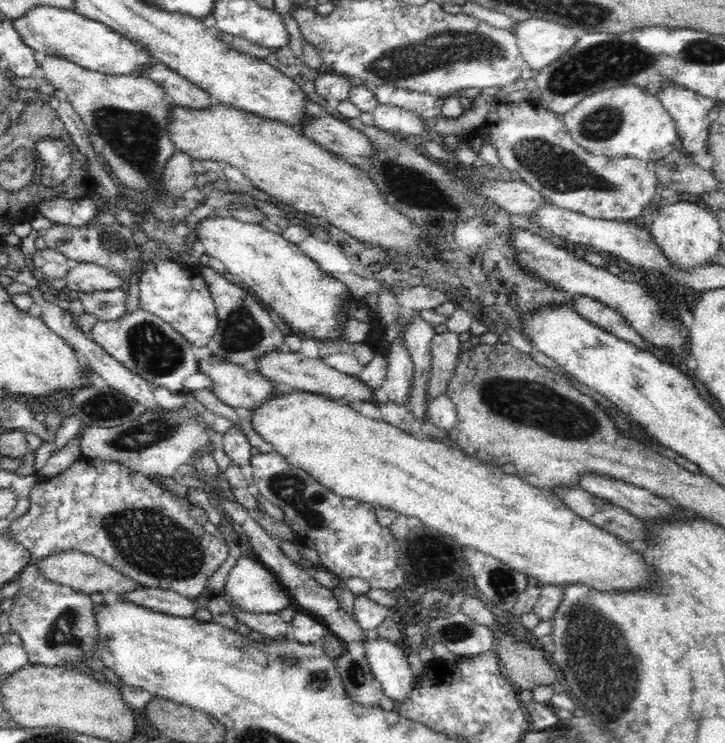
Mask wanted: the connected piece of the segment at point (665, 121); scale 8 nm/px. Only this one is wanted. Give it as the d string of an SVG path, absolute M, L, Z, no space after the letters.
M634 82L612 85L583 97L561 119L580 146L600 156L633 156L652 162L668 156L680 136L676 120L666 112L661 100Z

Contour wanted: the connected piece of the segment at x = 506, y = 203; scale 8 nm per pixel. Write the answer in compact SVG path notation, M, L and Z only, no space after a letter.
M519 179L484 182L480 187L484 195L496 201L510 215L528 216L535 213L544 203L548 203L538 191Z

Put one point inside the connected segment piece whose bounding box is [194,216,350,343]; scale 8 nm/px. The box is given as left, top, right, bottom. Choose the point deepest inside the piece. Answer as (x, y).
(276, 270)

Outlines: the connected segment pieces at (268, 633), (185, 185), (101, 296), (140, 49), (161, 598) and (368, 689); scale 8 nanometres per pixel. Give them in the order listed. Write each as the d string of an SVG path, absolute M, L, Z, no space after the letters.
M233 607L231 611L235 614L237 620L241 622L241 624L245 624L246 626L257 630L266 639L268 637L277 639L278 637L292 634L291 625L286 623L276 613L256 614L254 612L240 610L238 607Z
M176 150L169 158L164 168L164 183L170 193L182 193L194 188L196 173L192 171L193 159L181 150Z
M100 289L98 292L79 293L84 313L93 315L98 321L116 321L126 314L126 293L120 289Z
M34 7L24 18L12 21L22 42L36 52L45 52L47 56L57 56L73 61L74 64L82 65L82 68L90 69L92 72L114 76L138 74L152 77L165 89L167 96L176 105L194 110L205 109L212 105L207 92L165 64L156 62L156 57L152 55L152 51L146 45L126 37L122 33L114 32L109 25L102 24L101 21L90 20L89 17L78 14L76 10Z
M138 587L137 590L122 593L126 601L137 602L146 609L169 613L170 616L192 617L203 606L199 600L188 599L173 590Z
M364 642L344 644L344 652L335 659L335 663L348 695L354 701L360 701L362 705L380 704L385 694L371 671Z

